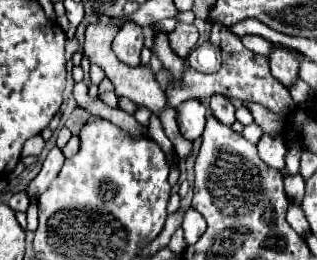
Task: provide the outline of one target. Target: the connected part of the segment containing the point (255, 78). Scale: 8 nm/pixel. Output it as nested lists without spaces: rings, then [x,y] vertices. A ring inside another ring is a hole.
[[[229,26],[221,28],[221,52],[223,52],[223,66],[219,72],[199,74],[199,72],[191,72],[191,68],[187,66],[185,74],[179,80],[171,82],[171,88],[167,90],[167,98],[171,106],[179,106],[183,100],[189,100],[189,98],[205,100],[213,94],[223,94],[227,98],[237,98],[241,102],[257,102],[279,116],[289,116],[295,110],[295,102],[289,90],[281,86],[281,82],[277,82],[273,74],[269,74],[269,58],[247,50],[241,38],[233,34]]]

